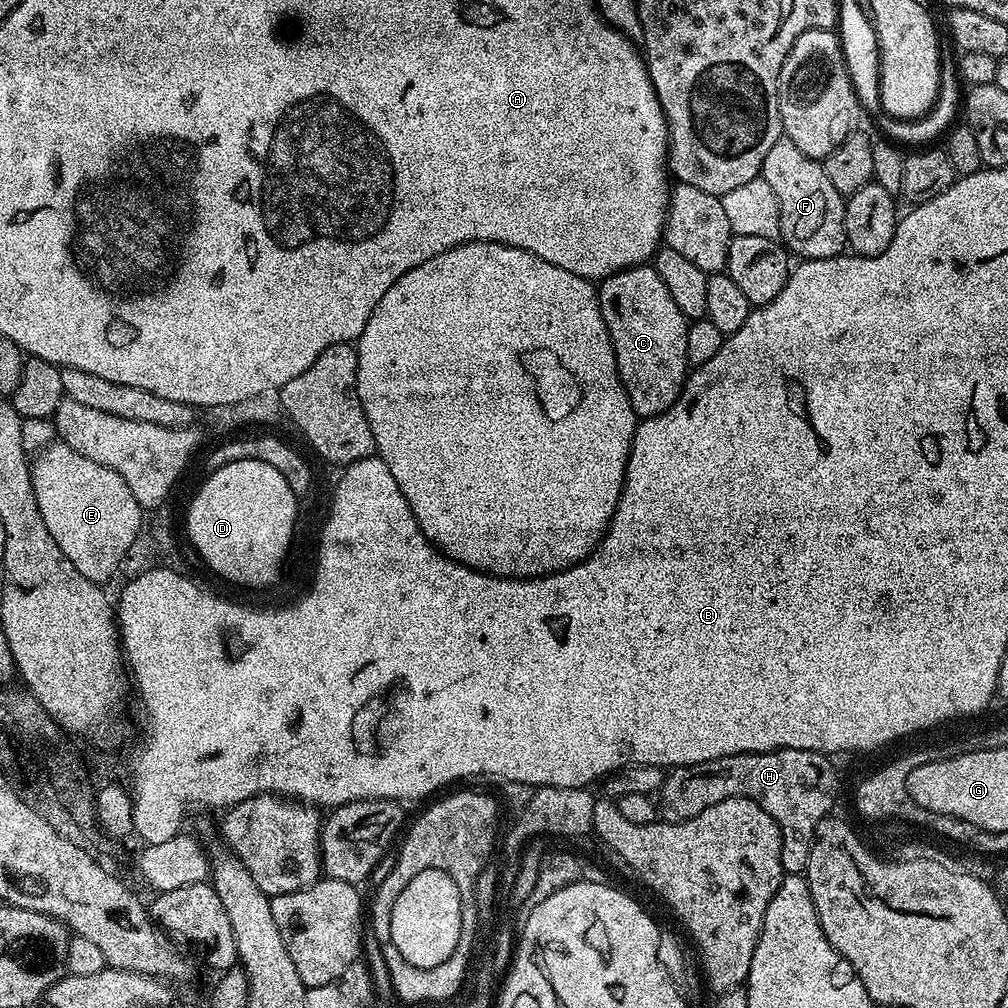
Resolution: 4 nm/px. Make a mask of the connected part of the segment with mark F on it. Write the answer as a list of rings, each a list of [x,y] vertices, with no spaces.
[[[782,138],[770,146],[766,162],[762,162],[760,176],[770,182],[774,198],[778,198],[780,215],[779,239],[789,253],[800,255],[804,260],[821,260],[839,256],[845,251],[844,206],[845,197],[826,178],[826,170],[821,161],[810,158],[794,146],[787,138]]]

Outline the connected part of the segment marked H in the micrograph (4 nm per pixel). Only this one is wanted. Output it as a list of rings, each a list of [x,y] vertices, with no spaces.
[[[779,748],[777,752],[751,752],[750,754],[734,754],[726,758],[718,758],[710,762],[702,762],[701,764],[691,764],[685,768],[671,769],[665,775],[664,784],[660,787],[658,793],[658,816],[665,824],[681,824],[690,818],[694,818],[698,814],[702,814],[702,810],[710,810],[710,806],[718,806],[718,802],[726,802],[726,798],[750,798],[754,802],[758,802],[758,806],[762,806],[762,810],[766,810],[766,814],[770,814],[770,818],[774,818],[774,822],[778,822],[780,831],[784,833],[782,838],[782,866],[785,873],[788,874],[804,874],[807,873],[808,863],[810,862],[810,850],[812,849],[812,839],[816,833],[818,822],[822,822],[833,811],[832,808],[836,804],[836,791],[840,788],[840,780],[836,777],[836,772],[832,769],[832,764],[827,755],[823,752],[811,752],[810,750],[794,750],[793,748]]]

